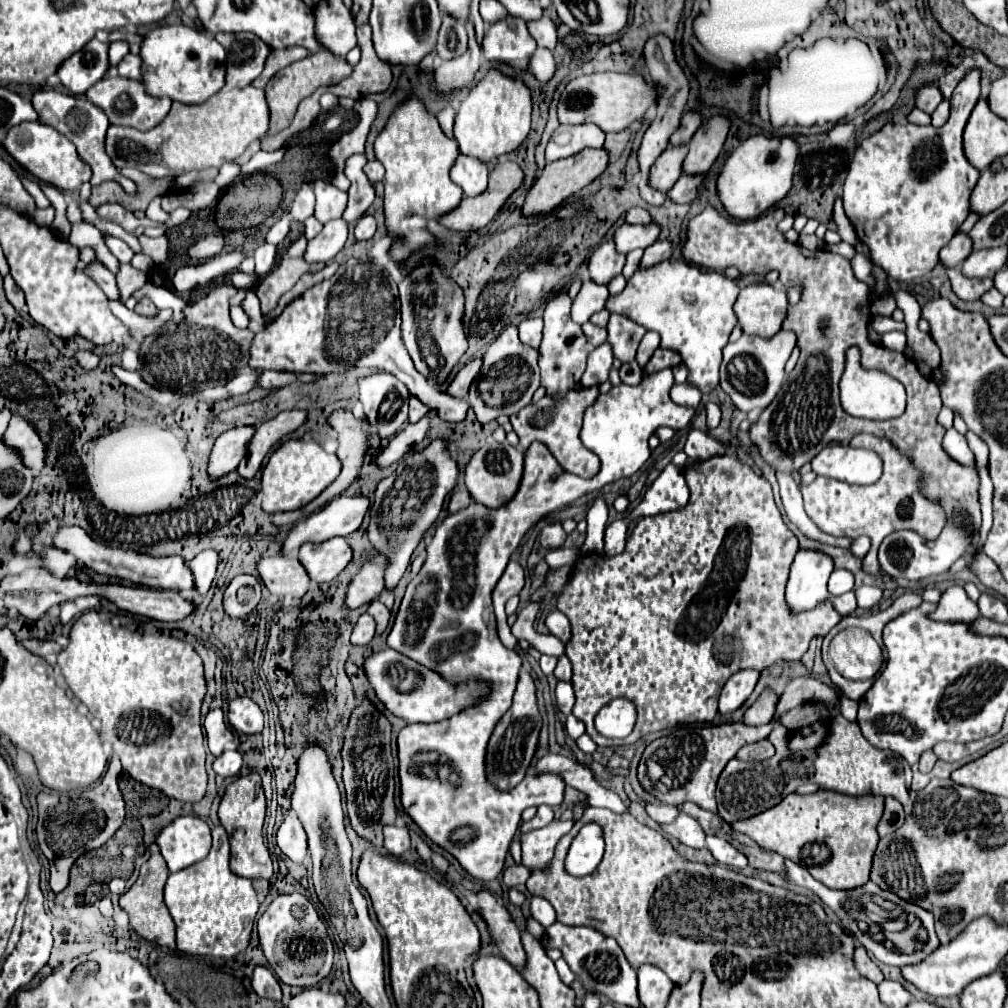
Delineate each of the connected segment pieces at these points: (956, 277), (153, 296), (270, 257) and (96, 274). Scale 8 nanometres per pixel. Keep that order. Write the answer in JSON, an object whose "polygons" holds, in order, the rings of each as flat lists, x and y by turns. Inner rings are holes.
{"polygons":[[[955,267,955,269,947,269,947,275,949,275,949,281,953,285,953,291,965,299,965,301,975,301,979,299,985,291,989,291,993,287,993,279,969,279,969,277,963,277,961,273,961,267]],[[147,283,143,289,139,289,133,297,139,301,141,297,149,297,157,308,171,308,173,309,173,323,175,325,183,325,185,323,185,313,183,313,183,307,187,305,181,297,173,295,169,289,165,287,157,287,153,283]],[[261,243,257,247,253,259,255,259,255,275,259,279,265,279,267,273,273,269,273,265,275,265,275,253,277,253,277,247,275,245]],[[91,263,91,265,85,267,85,273,91,275,91,277,97,281,97,285,105,291,105,295,107,295,109,299,115,299,115,301,121,299,119,289,117,289,115,275,113,275,109,269,105,269,105,267,99,265,99,263]]]}

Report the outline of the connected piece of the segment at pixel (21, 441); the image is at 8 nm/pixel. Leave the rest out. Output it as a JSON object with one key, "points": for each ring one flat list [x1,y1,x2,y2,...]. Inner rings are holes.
{"points":[[15,415,9,421,9,427,3,435,3,443,11,449,15,447,15,453,19,453,19,459,27,463,27,467,33,471,33,477,37,477,37,471,41,471,41,463,45,461,45,445,41,443,37,431,27,423,23,417]]}

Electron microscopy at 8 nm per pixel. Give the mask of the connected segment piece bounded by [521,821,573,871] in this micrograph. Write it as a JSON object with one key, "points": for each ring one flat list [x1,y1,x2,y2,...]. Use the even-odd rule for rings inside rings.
{"points":[[553,821,545,829,529,831,521,835,521,849,523,849,523,865,531,871,547,867,553,857,553,849,557,841,573,827,573,821]]}

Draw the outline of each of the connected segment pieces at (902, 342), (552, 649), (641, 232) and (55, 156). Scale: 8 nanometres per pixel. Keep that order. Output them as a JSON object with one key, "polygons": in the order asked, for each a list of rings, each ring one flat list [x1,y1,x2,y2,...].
{"polygons":[[[899,331,885,333,885,335,883,335,883,345,889,347,889,349,893,349,893,351,903,351,905,345,907,345,905,333,899,333]],[[533,621,533,637,531,637,531,645,536,648,541,654,553,655,556,657,560,657,565,652,565,645,561,642,560,639,557,637,546,634,541,635,534,629,534,622]],[[651,221,649,225,621,225,615,231,615,245,619,253,629,253,633,249,647,249,659,239,661,227]],[[41,121,21,123,21,125,13,127,7,133,3,145,39,181,51,183,63,191,75,191,91,179,91,167,79,157,75,145,67,137,63,137,61,133,57,133,55,129,51,129,49,125,45,125]]]}

